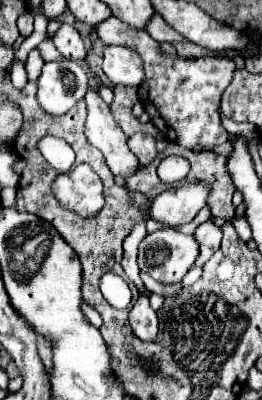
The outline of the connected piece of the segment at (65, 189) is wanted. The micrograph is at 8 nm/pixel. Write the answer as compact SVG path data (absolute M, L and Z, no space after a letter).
M78 165L76 169L58 175L54 181L54 195L64 207L82 217L88 217L90 213L96 215L104 205L102 181L88 165Z

